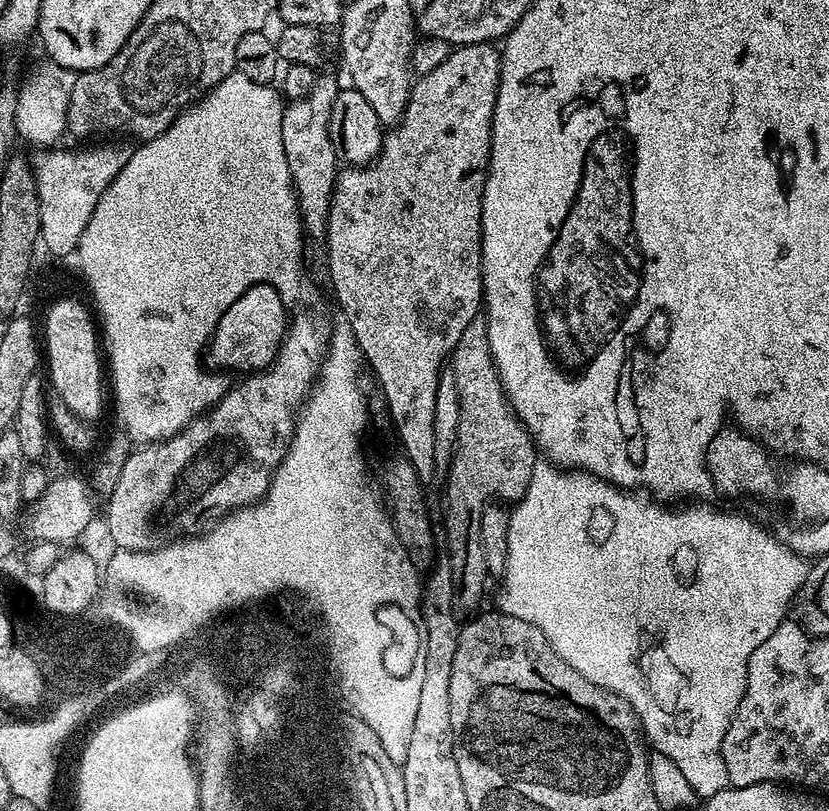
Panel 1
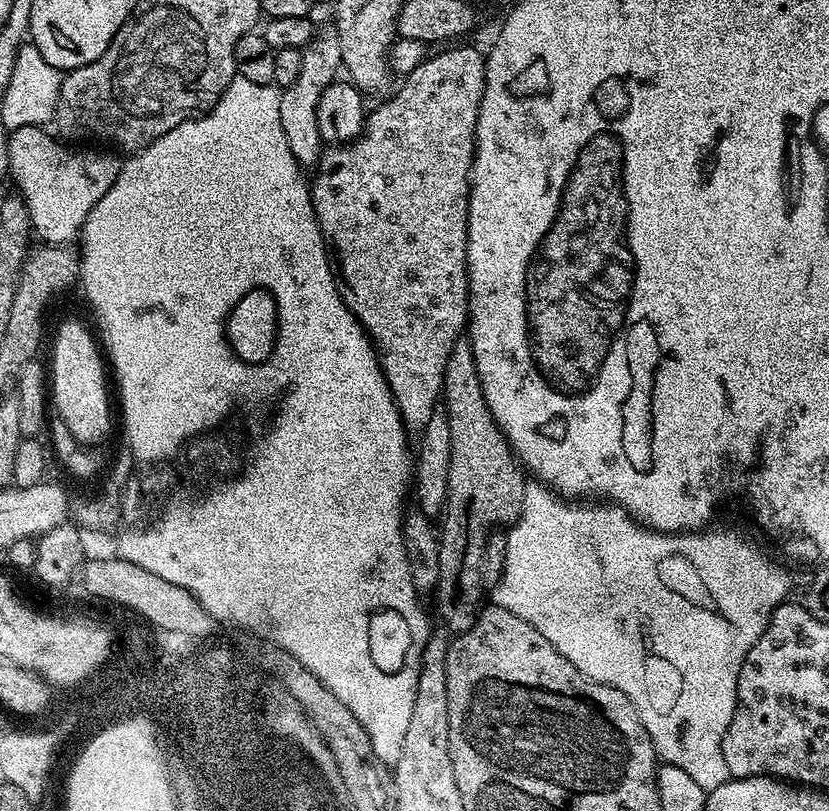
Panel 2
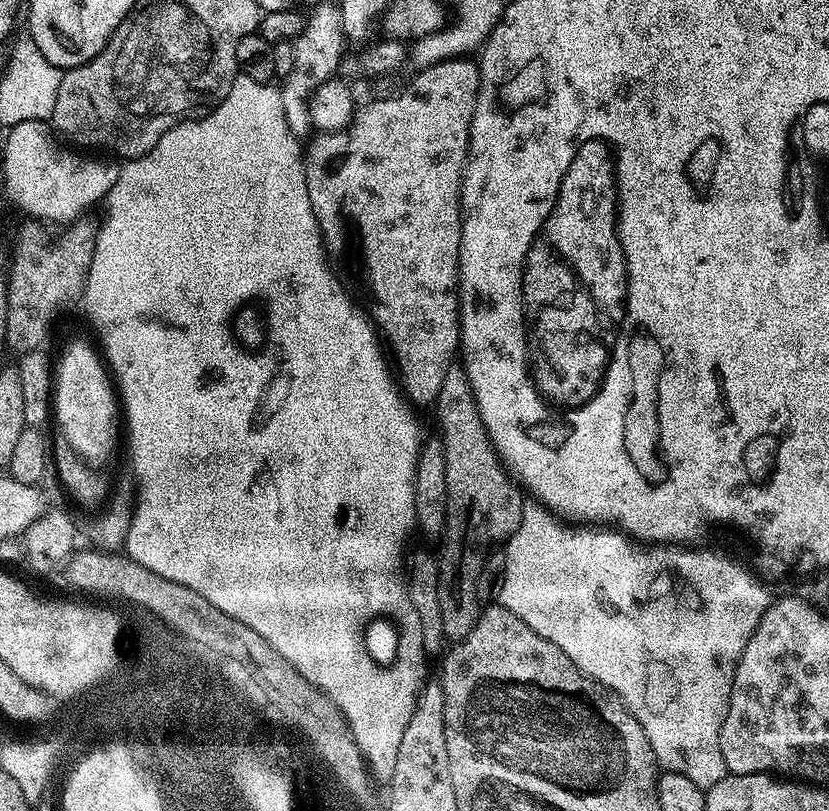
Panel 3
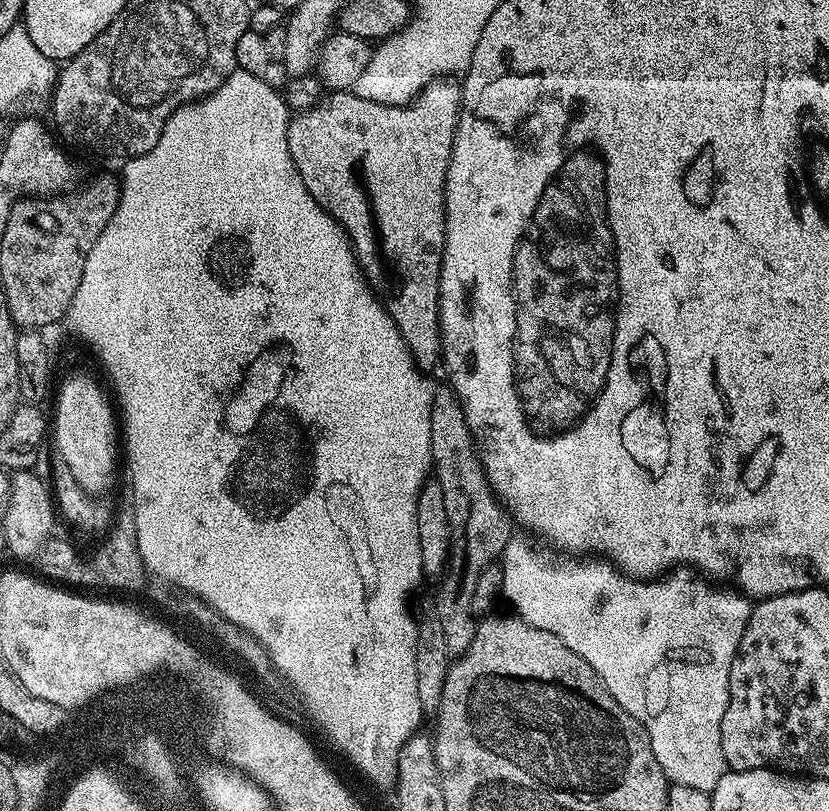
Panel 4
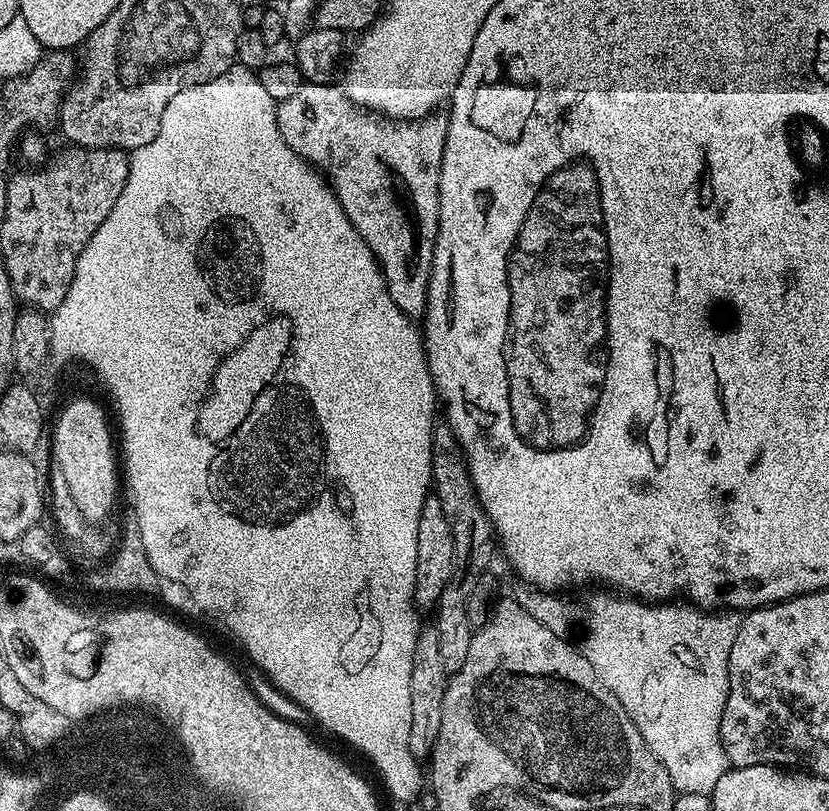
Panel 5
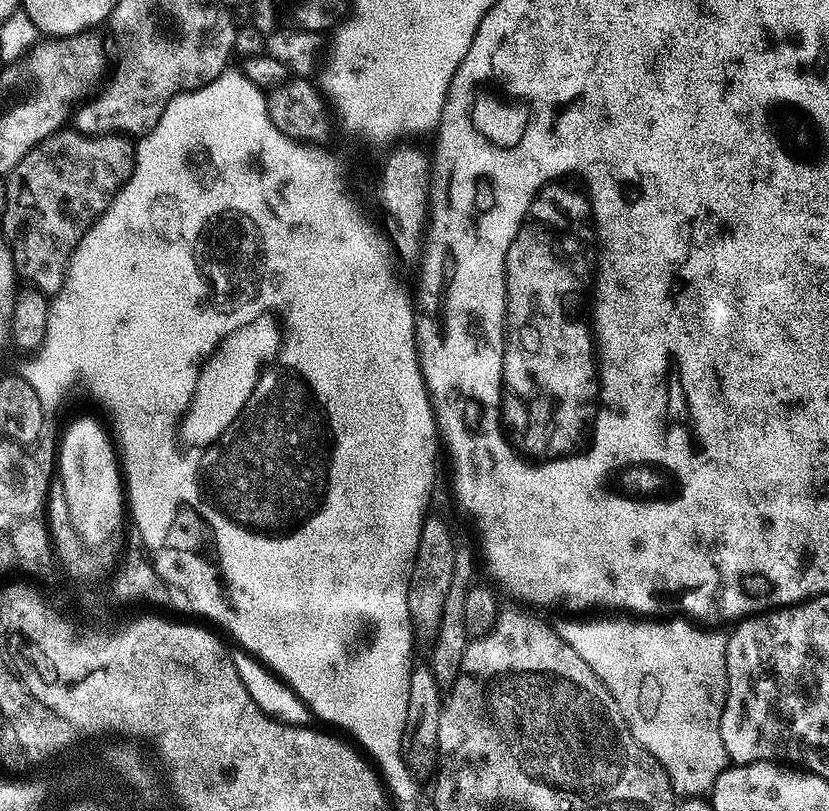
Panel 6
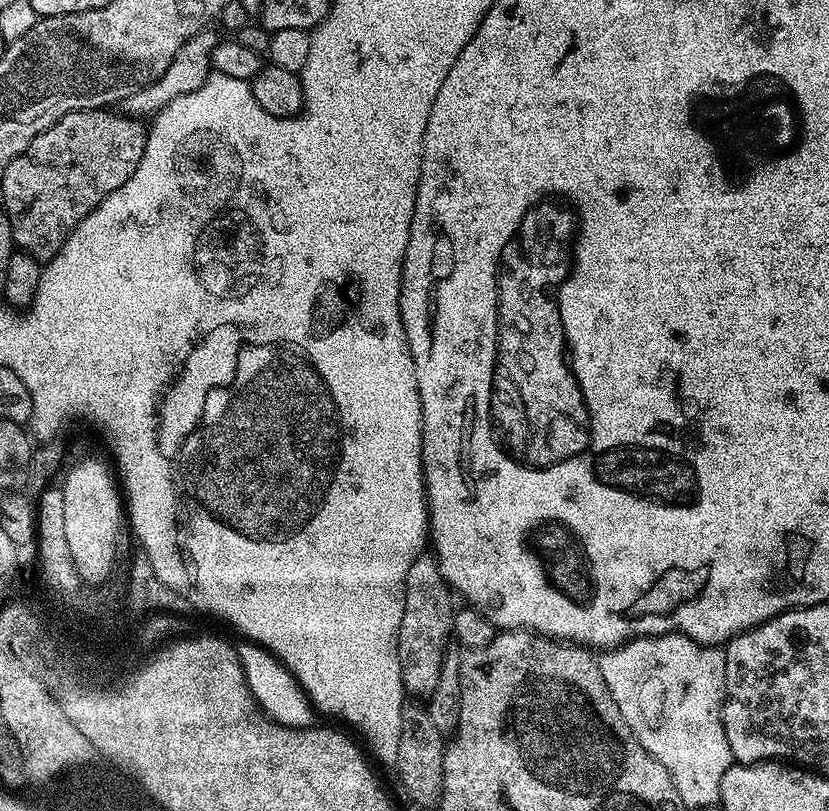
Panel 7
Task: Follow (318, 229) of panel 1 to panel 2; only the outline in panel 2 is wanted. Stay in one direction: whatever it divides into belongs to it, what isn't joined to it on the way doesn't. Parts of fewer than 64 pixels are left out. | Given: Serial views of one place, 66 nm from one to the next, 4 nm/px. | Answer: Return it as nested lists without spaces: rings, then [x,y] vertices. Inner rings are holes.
[[[335,34],[317,35],[302,51],[302,70],[289,88],[280,92],[280,117],[287,151],[302,166],[312,166],[322,155],[322,141],[318,126],[318,102],[330,85],[337,83],[342,72],[342,46]]]

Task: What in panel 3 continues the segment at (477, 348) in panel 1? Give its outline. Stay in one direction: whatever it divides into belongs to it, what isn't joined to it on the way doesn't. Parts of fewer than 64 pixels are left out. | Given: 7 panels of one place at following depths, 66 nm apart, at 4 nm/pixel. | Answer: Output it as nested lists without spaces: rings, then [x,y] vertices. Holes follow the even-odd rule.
[[[449,367],[446,378],[442,378],[442,390],[438,390],[438,398],[434,401],[435,408],[436,424],[440,427],[438,439],[446,462],[446,522],[442,537],[444,545],[438,551],[438,606],[442,610],[445,637],[459,642],[474,630],[482,611],[482,601],[476,595],[476,579],[489,555],[488,543],[491,540],[507,541],[510,525],[522,522],[526,496],[492,449],[463,367]]]

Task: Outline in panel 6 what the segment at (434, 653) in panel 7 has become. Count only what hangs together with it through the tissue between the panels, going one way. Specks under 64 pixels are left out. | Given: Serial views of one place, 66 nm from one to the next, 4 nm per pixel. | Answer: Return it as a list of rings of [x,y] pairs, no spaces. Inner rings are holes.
[[[435,514],[429,515],[422,526],[422,534],[418,538],[416,561],[412,563],[412,573],[408,579],[408,605],[412,619],[412,631],[417,641],[431,642],[436,639],[436,631],[442,622],[444,598],[452,585],[452,577],[456,574],[456,540],[444,520]]]

